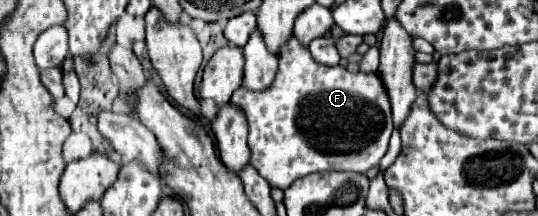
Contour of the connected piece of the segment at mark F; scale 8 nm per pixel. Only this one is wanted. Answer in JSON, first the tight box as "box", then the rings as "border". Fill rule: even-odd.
{"box":[230,36,394,190],"border":[[[290,36],[284,46],[280,48],[278,54],[278,70],[276,70],[276,78],[274,82],[266,88],[266,90],[248,90],[244,86],[240,86],[230,100],[236,108],[240,108],[248,120],[248,146],[252,150],[252,166],[258,170],[258,174],[262,178],[266,178],[270,182],[270,186],[276,186],[280,190],[286,190],[294,180],[314,174],[314,172],[330,172],[330,170],[350,170],[350,172],[358,172],[358,174],[366,174],[370,168],[374,168],[380,158],[386,154],[388,150],[388,140],[390,134],[394,130],[392,126],[392,112],[388,106],[388,98],[384,98],[384,86],[380,86],[380,78],[376,78],[376,74],[366,74],[366,72],[350,72],[344,66],[322,66],[318,62],[312,60],[312,56],[308,54],[308,48],[304,44],[298,42],[298,38]]]}

